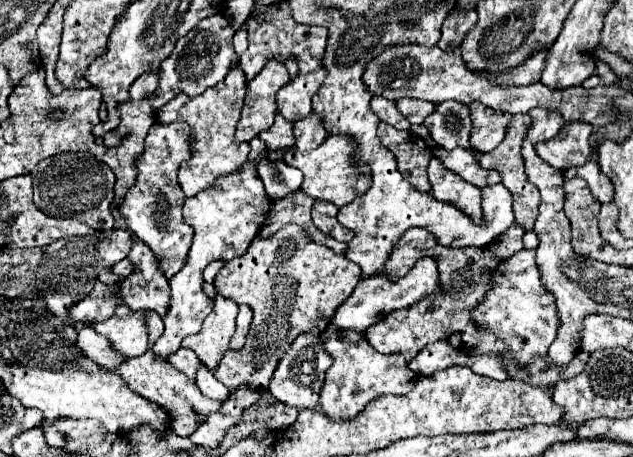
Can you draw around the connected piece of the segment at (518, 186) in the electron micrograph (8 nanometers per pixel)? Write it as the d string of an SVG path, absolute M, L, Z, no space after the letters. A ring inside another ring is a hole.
M518 113L510 119L510 125L506 127L506 139L490 153L482 155L480 157L480 165L484 169L496 169L500 175L502 175L502 185L512 193L514 197L514 215L516 215L516 223L522 225L526 231L530 231L536 223L536 217L538 217L538 205L540 205L540 193L538 189L528 181L526 177L526 171L524 171L524 159L522 159L522 153L520 153L520 145L522 145L522 139L526 137L526 131L530 127L532 119L530 115L526 113Z

